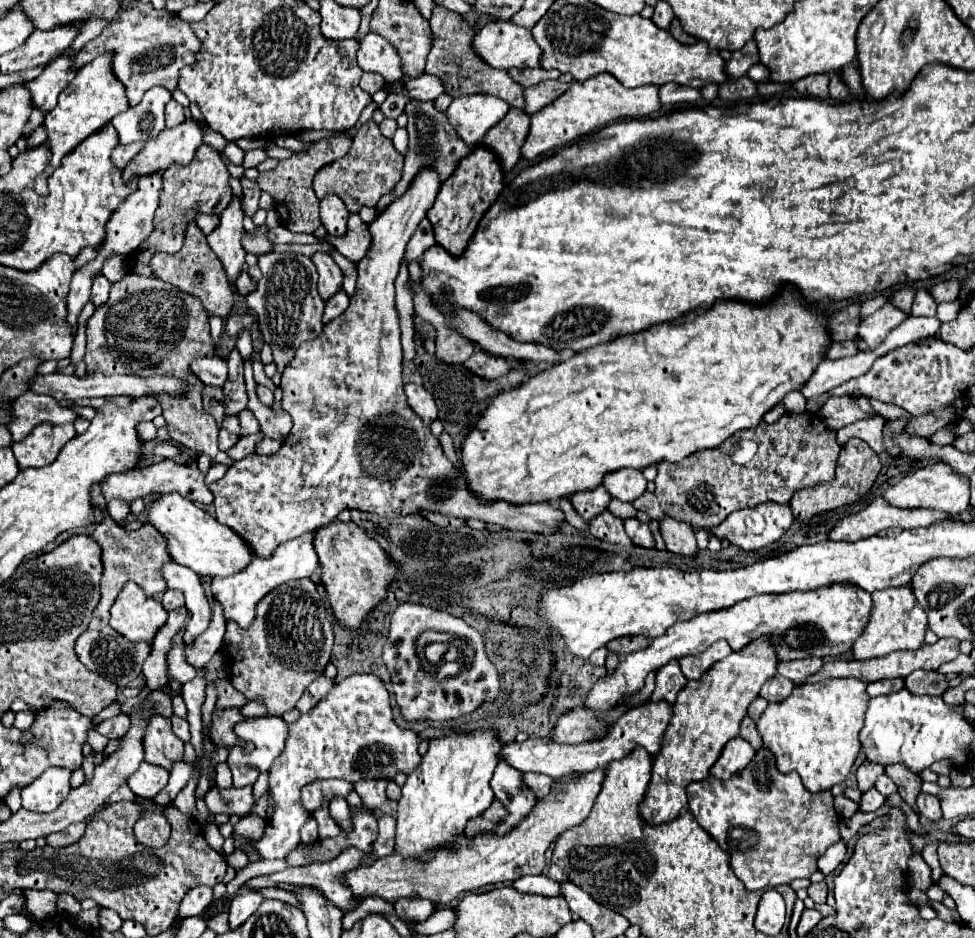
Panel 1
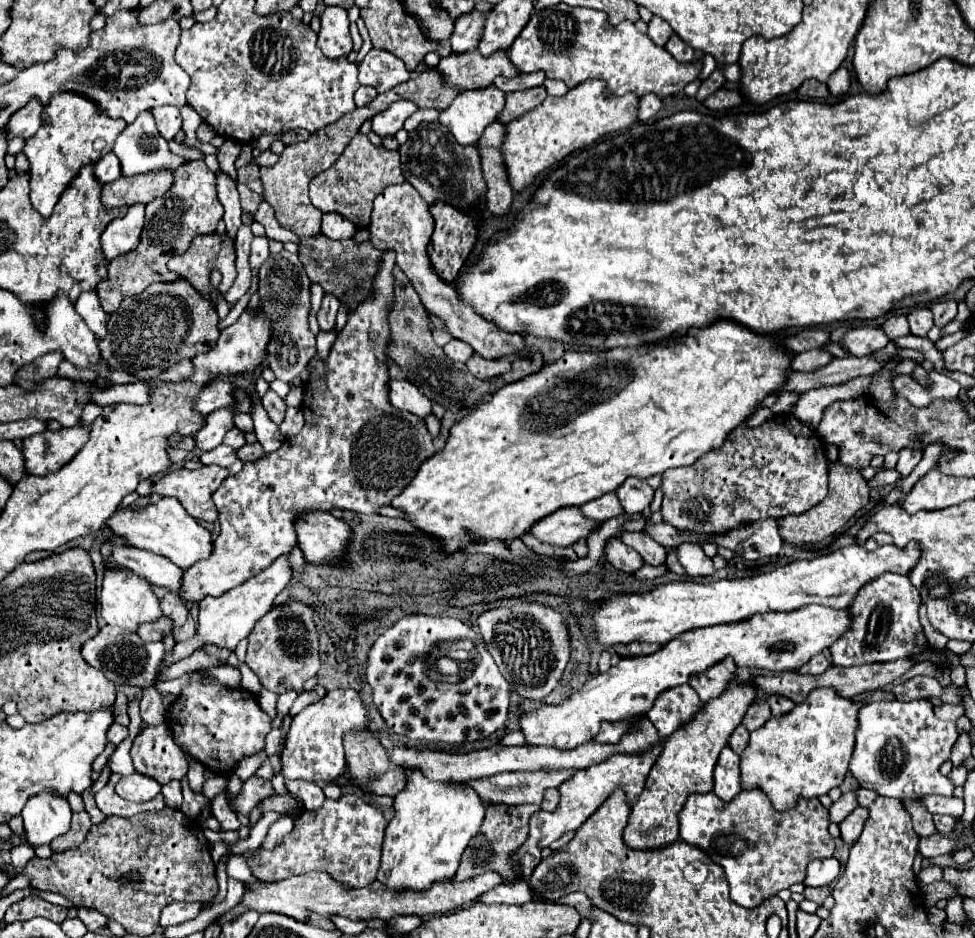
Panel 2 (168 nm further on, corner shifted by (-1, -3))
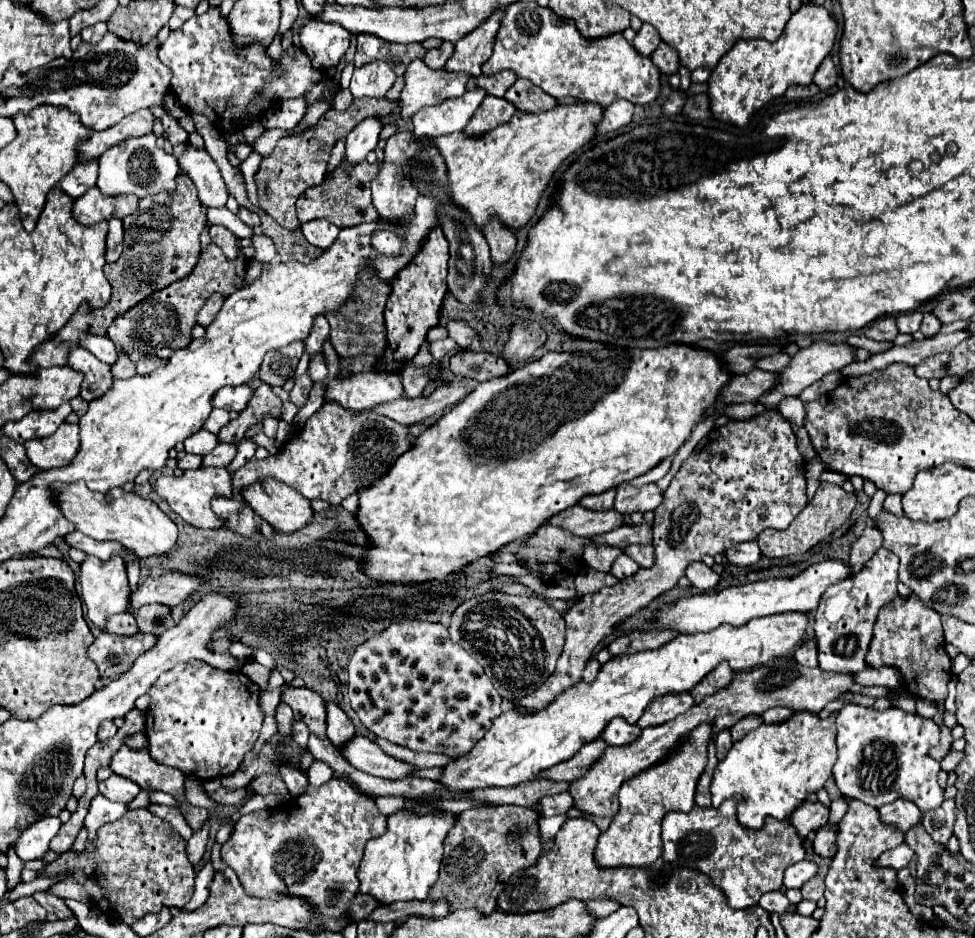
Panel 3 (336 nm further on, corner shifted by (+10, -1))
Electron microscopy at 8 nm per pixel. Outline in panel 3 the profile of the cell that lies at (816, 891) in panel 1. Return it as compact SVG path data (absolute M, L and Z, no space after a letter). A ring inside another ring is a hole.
M814 876L800 890L802 890L802 896L806 900L820 900L822 892L824 892L824 880L820 876Z

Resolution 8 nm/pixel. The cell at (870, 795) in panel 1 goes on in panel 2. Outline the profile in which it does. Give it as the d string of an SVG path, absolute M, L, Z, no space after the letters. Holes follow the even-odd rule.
M857 806L857 808L839 824L839 828L841 828L841 838L843 838L845 842L853 844L853 842L859 838L859 832L863 830L863 824L865 824L867 816L869 816L869 808Z

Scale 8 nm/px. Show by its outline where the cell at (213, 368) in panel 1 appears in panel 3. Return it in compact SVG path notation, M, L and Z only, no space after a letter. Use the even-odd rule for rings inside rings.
M151 357L151 358L144 358L144 360L138 360L136 362L136 372L138 374L150 374L156 368L166 365L167 360L158 358L158 357Z

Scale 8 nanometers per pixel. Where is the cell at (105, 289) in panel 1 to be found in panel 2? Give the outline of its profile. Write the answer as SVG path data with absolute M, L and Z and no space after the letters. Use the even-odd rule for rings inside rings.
M89 290L89 292L83 292L77 302L75 302L75 310L81 314L81 318L85 320L85 324L91 328L91 332L97 336L97 338L103 338L107 334L107 314L99 302L99 296L97 296L97 290Z

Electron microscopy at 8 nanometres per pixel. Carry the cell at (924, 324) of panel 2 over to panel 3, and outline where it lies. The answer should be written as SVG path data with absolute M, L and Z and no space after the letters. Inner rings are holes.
M908 312L908 314L900 314L896 318L896 326L902 334L912 334L920 328L922 324L922 314L920 312Z

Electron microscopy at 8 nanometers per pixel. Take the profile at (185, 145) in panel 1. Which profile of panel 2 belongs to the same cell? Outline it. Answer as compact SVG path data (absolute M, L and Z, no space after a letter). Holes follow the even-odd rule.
M157 168L145 174L135 174L131 178L121 176L119 180L105 184L103 204L107 208L117 208L123 204L131 206L135 202L149 204L157 196L163 196L171 188L173 180L175 176L171 168Z

